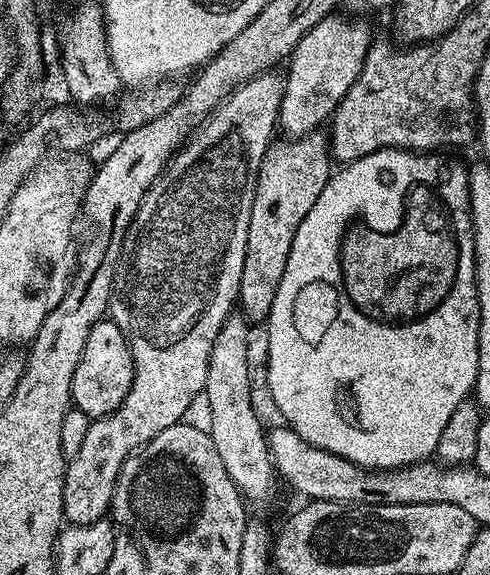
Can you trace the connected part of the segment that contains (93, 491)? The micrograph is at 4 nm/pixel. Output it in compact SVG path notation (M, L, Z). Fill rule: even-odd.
M270 69L262 72L261 75L250 79L241 87L236 87L218 107L201 122L200 127L186 138L179 150L173 153L173 158L165 166L164 171L147 189L135 217L125 234L125 240L121 246L121 262L117 264L117 275L113 278L113 296L109 298L108 314L113 322L119 325L119 329L125 334L125 340L129 343L129 352L133 358L133 384L119 409L109 415L104 415L101 419L94 419L87 429L87 437L83 440L83 445L79 445L79 453L75 453L65 464L65 484L63 485L63 509L66 520L75 526L90 526L99 522L110 514L113 505L113 494L119 473L127 461L138 447L145 446L163 429L175 427L186 418L189 406L205 390L207 381L207 365L211 361L211 349L215 345L215 337L219 337L219 329L223 329L223 321L238 306L237 294L239 293L239 281L243 277L243 257L247 249L247 225L251 221L251 205L255 197L255 185L257 184L257 170L265 156L265 150L269 147L275 135L275 128L278 126L277 114L283 101L285 92L285 75L276 70Z

